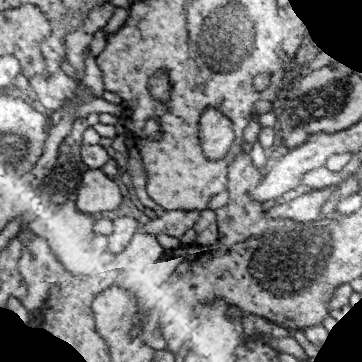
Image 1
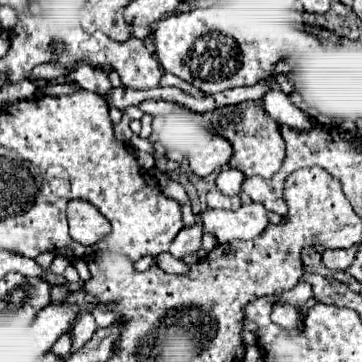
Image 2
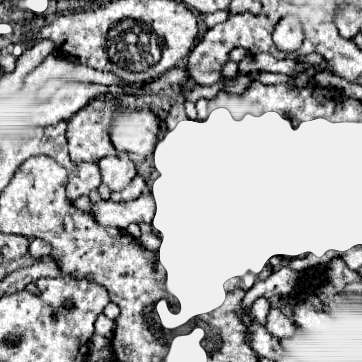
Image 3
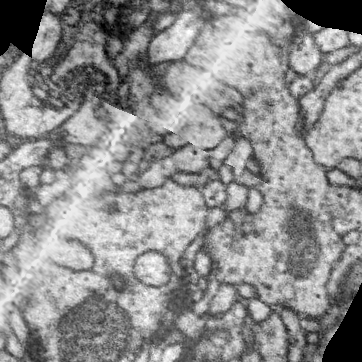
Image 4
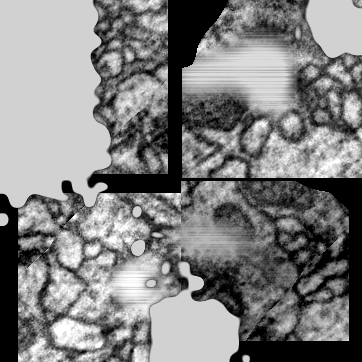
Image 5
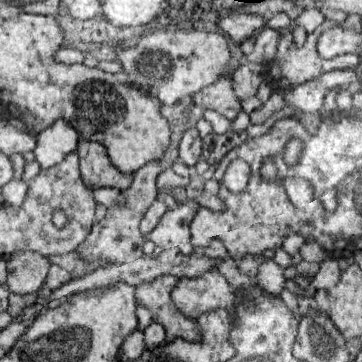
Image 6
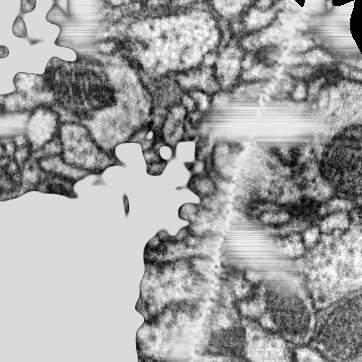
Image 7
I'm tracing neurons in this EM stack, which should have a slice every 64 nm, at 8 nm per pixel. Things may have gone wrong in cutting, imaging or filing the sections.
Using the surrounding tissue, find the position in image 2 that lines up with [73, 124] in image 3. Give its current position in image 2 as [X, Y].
[274, 134]

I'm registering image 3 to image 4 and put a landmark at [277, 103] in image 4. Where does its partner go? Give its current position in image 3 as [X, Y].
[65, 232]

